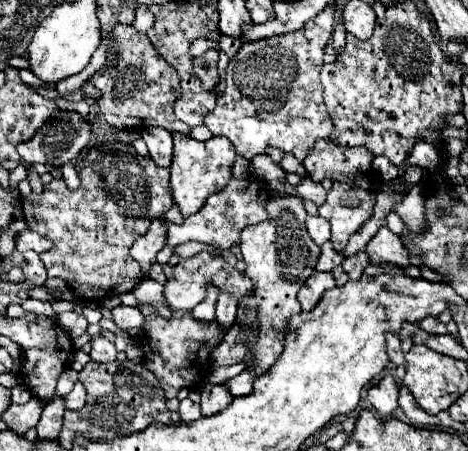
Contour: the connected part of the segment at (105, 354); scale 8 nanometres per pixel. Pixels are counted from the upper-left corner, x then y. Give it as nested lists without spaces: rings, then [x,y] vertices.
[[[103,336],[93,338],[91,352],[89,352],[91,360],[95,360],[95,362],[111,362],[111,360],[115,360],[115,354],[117,354],[117,350],[115,350],[115,344],[111,340],[107,340]]]

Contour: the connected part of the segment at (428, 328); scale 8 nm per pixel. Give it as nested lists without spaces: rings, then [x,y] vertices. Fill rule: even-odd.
[[[427,316],[425,320],[419,322],[419,328],[425,328],[425,332],[429,334],[445,334],[445,324],[439,322],[439,318],[433,318],[433,316]]]

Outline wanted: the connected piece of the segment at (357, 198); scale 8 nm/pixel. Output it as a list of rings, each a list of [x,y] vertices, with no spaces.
[[[333,182],[325,204],[319,206],[319,216],[331,224],[331,244],[337,252],[341,252],[347,246],[349,236],[371,218],[373,206],[373,192],[349,186],[347,182]]]

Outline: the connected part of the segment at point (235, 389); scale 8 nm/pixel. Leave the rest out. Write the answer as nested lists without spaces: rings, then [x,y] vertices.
[[[243,370],[243,372],[237,374],[235,378],[229,378],[229,380],[225,382],[225,386],[229,388],[231,396],[245,396],[247,392],[253,390],[253,382],[255,382],[255,378],[251,376],[251,372],[249,372],[249,370]]]

